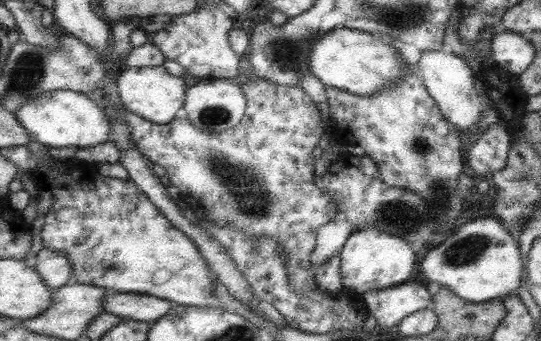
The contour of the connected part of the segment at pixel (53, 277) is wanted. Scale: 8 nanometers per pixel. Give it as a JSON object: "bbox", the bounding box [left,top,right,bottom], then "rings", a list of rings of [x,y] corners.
{"bbox":[30,249,72,291],"rings":[[[40,249],[30,265],[38,273],[40,281],[46,283],[46,287],[50,291],[60,289],[62,285],[66,285],[70,281],[72,267],[64,253],[58,253],[52,249]]]}

